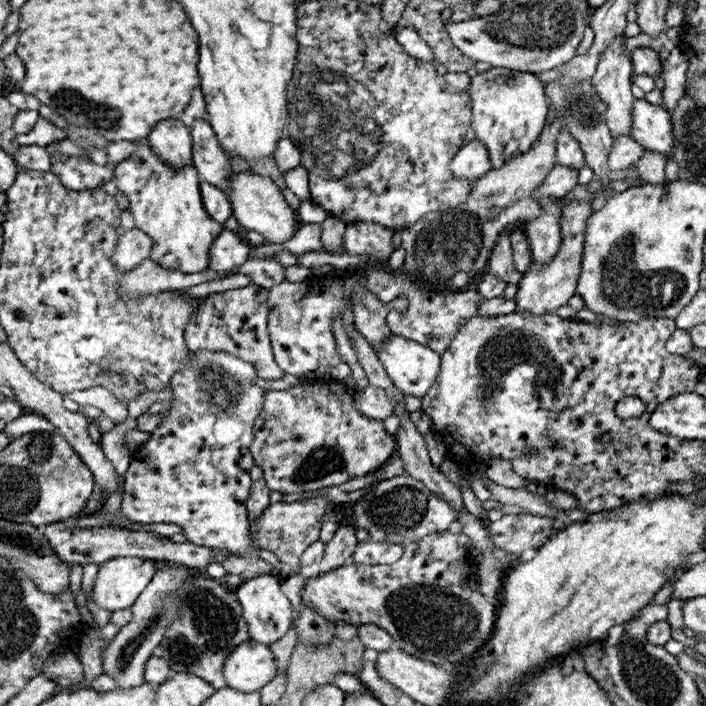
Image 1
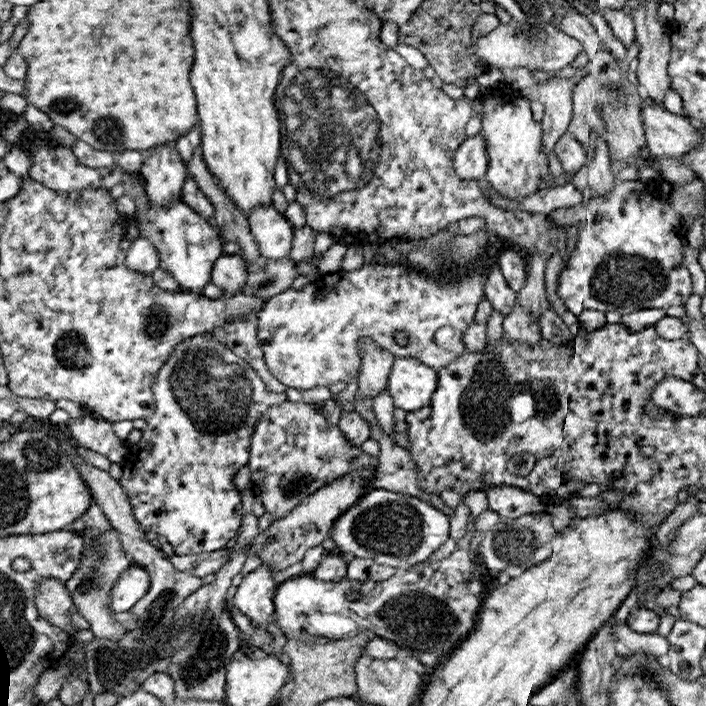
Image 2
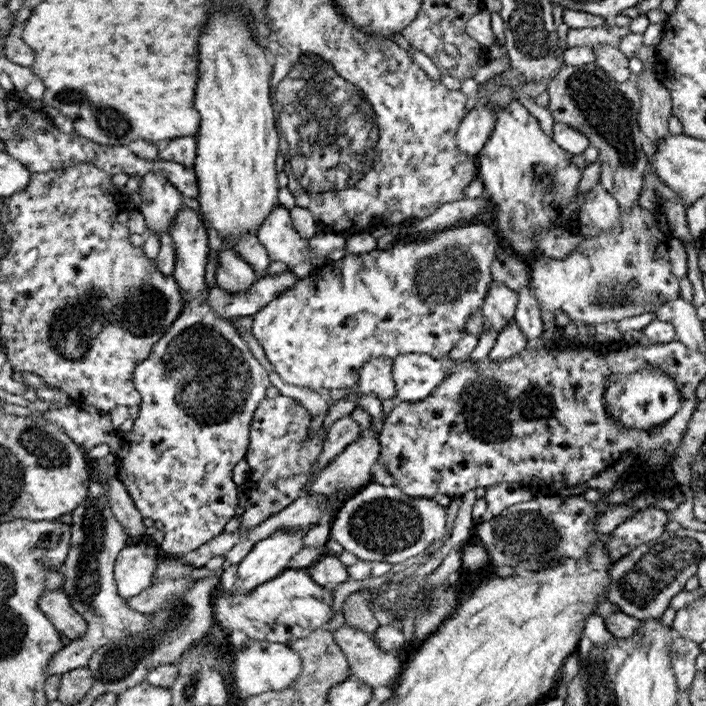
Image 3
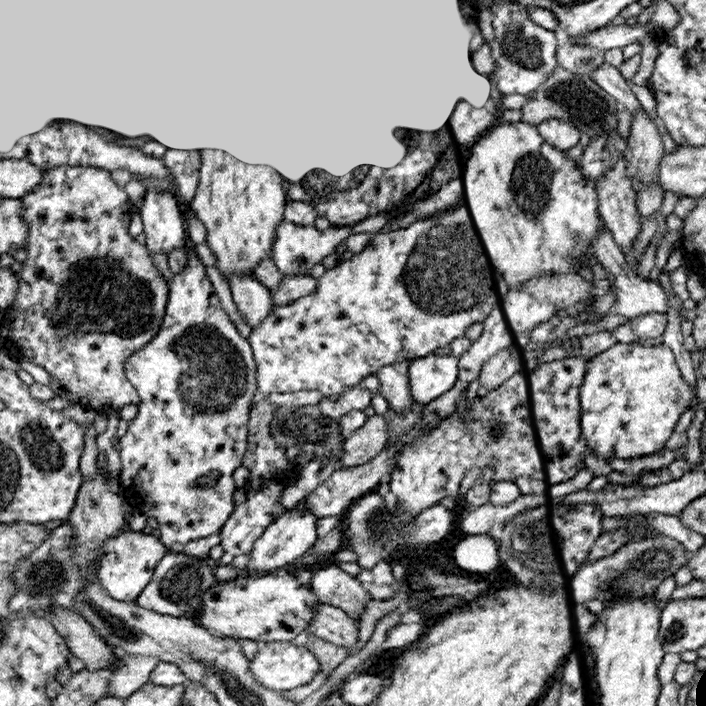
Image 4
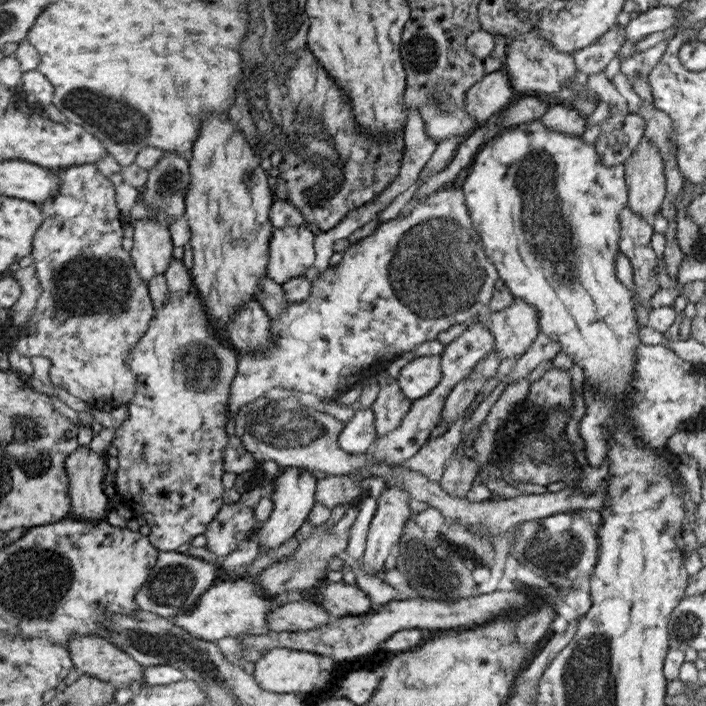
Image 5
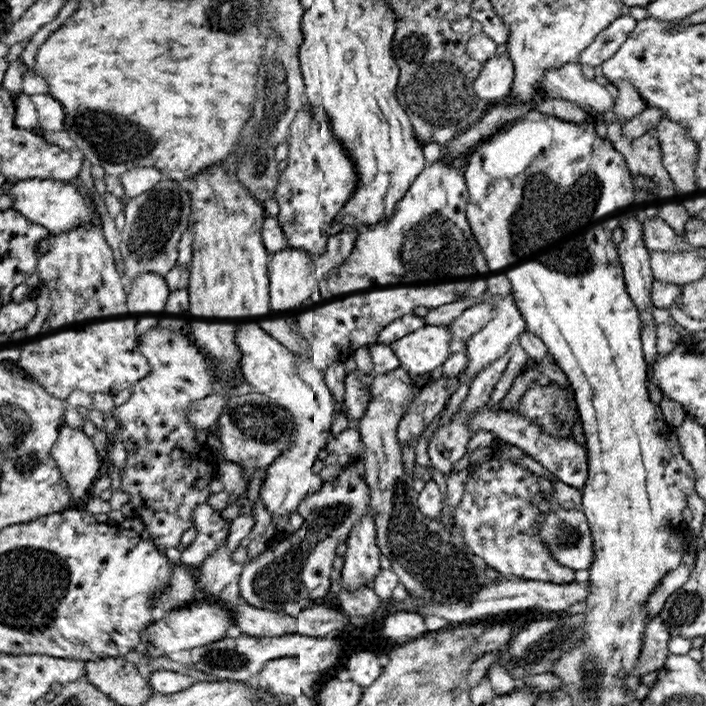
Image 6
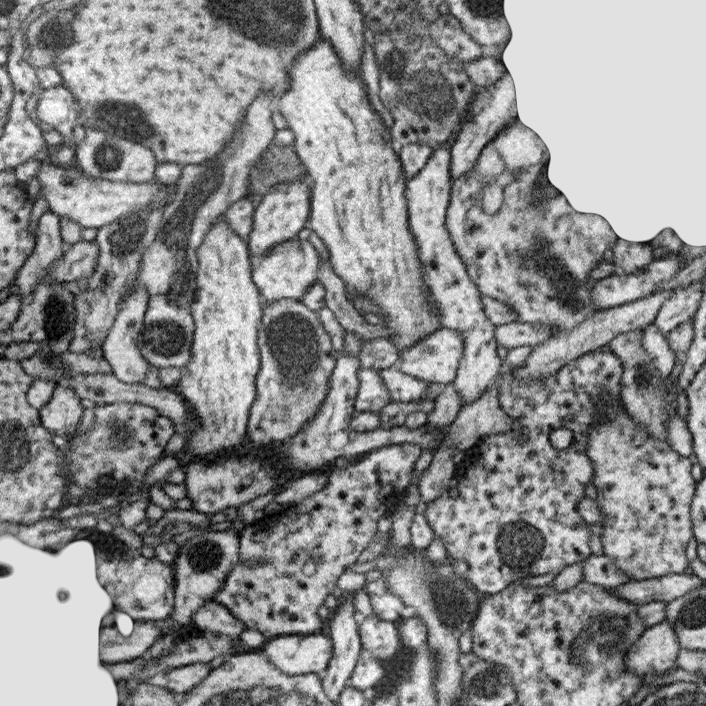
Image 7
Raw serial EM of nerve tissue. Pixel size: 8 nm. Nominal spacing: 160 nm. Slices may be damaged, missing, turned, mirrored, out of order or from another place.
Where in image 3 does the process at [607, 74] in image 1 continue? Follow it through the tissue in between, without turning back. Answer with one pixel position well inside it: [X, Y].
[581, 95]

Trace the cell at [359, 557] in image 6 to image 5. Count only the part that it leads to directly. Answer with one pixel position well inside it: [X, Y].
[394, 508]

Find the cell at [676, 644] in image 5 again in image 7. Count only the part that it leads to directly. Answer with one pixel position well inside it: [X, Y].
[705, 619]

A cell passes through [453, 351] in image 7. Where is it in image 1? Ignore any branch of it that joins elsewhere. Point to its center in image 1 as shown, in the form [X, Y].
[413, 369]

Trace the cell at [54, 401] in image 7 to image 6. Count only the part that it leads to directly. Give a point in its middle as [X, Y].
[76, 455]

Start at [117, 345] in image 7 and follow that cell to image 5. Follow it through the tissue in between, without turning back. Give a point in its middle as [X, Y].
[152, 249]

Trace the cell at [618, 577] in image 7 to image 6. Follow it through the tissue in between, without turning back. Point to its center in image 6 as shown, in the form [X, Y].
[568, 534]

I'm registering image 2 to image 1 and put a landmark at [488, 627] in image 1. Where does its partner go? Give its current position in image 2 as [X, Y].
[487, 637]

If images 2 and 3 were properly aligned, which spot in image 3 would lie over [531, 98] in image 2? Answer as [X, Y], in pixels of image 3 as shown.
[532, 88]

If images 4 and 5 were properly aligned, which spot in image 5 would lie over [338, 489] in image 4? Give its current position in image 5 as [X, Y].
[331, 491]

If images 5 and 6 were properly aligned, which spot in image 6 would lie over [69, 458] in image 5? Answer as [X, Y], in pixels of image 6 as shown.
[66, 456]

